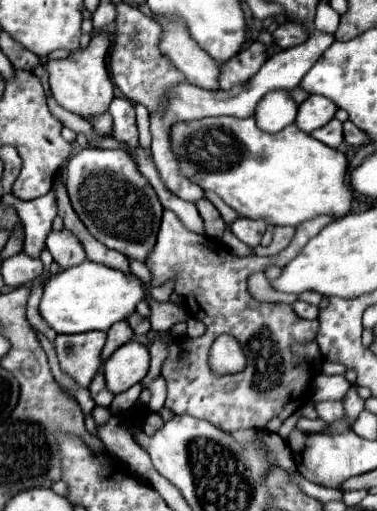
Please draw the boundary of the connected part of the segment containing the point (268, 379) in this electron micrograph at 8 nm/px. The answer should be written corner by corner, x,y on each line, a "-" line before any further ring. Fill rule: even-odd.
173,211
163,213
157,245
147,261
147,267
153,273
151,285
163,285
167,279
175,279
173,291
183,295
191,315
207,325
205,335
197,339
181,339
179,353
177,343
169,339
167,333
155,333
155,341
167,345
167,359
161,367
161,377
167,381
165,407
173,409
175,415
193,415
197,419
205,419
229,433
237,429
261,429
275,433
279,431
279,425
303,405
301,401
309,397
311,389
311,365
295,359
289,351
289,345
295,341
313,341
319,323
297,317
289,303
257,301
249,293
247,281
257,271
265,271
275,263
297,257
305,243
335,219
335,215
319,215
297,225
289,247
279,255
239,257
221,241
187,231
-
221,333
235,335
235,339
243,345
247,355
245,371
223,377
217,377
209,371
207,353
213,339

